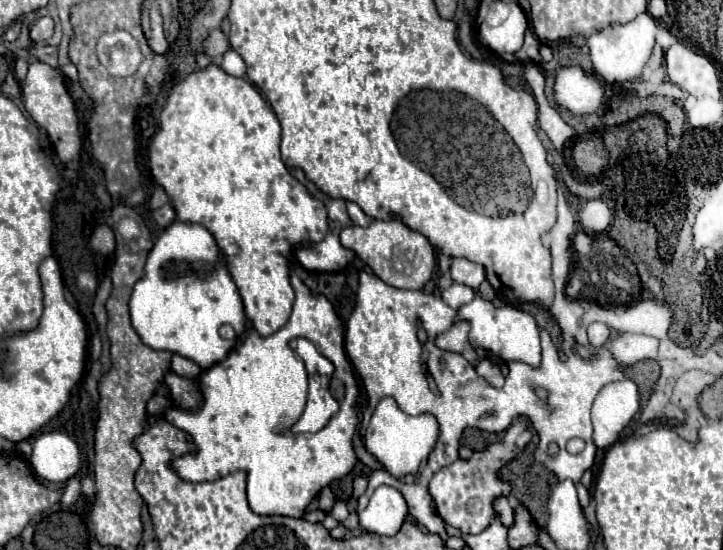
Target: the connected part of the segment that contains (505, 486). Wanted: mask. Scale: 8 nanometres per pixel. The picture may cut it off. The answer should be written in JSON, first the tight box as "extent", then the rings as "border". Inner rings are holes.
{"extent":[430,422,532,534],"border":[[[514,422],[506,430],[506,436],[500,442],[490,444],[482,452],[474,452],[470,460],[458,458],[456,462],[444,466],[438,474],[434,474],[434,478],[430,480],[430,494],[444,522],[458,528],[462,534],[478,534],[486,530],[492,524],[492,520],[496,520],[496,510],[492,510],[492,498],[496,498],[496,494],[510,496],[510,490],[512,490],[512,484],[500,478],[500,470],[508,462],[516,460],[518,454],[524,452],[530,438],[532,438],[532,432],[526,428],[526,424]]]}

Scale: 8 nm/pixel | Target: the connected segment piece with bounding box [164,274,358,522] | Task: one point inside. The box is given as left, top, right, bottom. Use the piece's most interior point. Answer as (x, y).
(285, 473)

